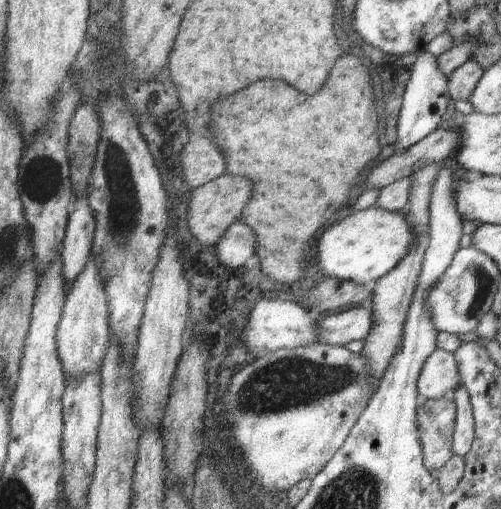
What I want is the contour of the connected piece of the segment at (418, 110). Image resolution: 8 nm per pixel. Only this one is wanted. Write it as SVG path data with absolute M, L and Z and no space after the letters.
M423 50L415 53L415 62L411 68L408 82L404 86L402 103L395 127L394 148L397 150L406 151L410 149L424 136L437 129L437 124L439 124L439 120L447 108L450 96L448 95L446 77L437 70L435 59L436 57L432 57Z

